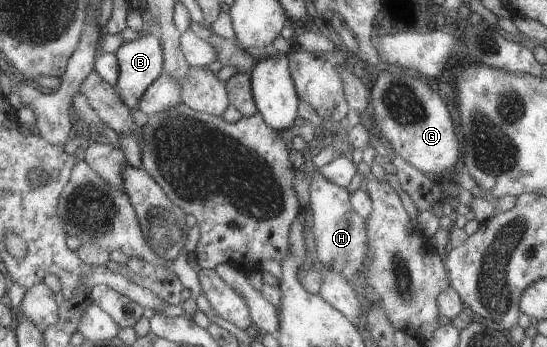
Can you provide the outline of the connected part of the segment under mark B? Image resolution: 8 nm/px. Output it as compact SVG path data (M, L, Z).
M142 32L132 41L123 42L114 54L118 62L118 77L114 88L119 98L128 108L137 109L140 96L144 90L163 73L163 51L158 36L149 32Z

